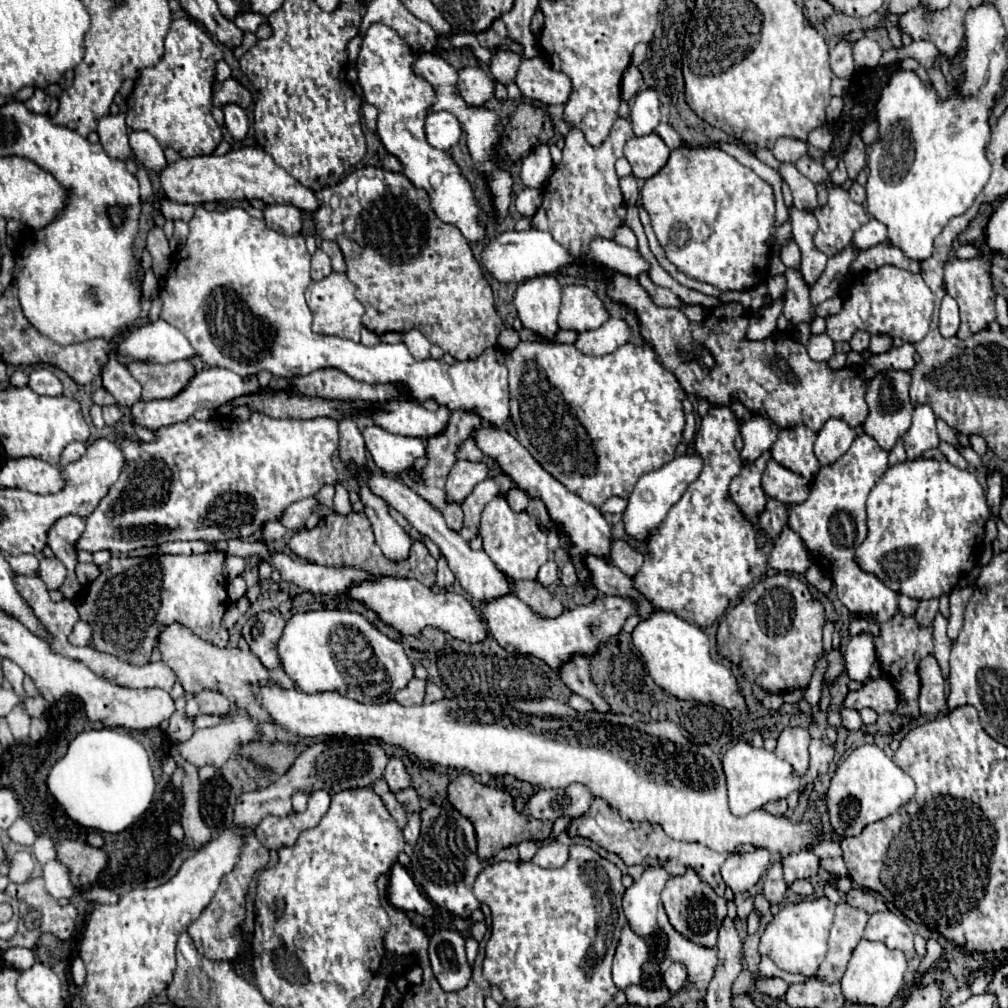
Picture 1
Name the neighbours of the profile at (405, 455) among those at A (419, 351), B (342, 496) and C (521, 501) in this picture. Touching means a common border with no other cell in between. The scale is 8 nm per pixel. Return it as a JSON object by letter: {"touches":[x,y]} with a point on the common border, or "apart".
{"A":"apart","B":"apart","C":"apart"}

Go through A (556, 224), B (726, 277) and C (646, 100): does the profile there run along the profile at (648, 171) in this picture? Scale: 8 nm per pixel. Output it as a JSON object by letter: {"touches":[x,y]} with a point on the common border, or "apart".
{"A":{"touches":[625,144]},"B":{"touches":[661,168]},"C":{"touches":[644,135]}}

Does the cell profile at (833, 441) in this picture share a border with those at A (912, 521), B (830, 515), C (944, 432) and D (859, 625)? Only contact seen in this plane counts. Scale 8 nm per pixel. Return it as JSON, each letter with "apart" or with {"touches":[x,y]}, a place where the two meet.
{"A":"apart","B":{"touches":[841,456]},"C":"apart","D":"apart"}

